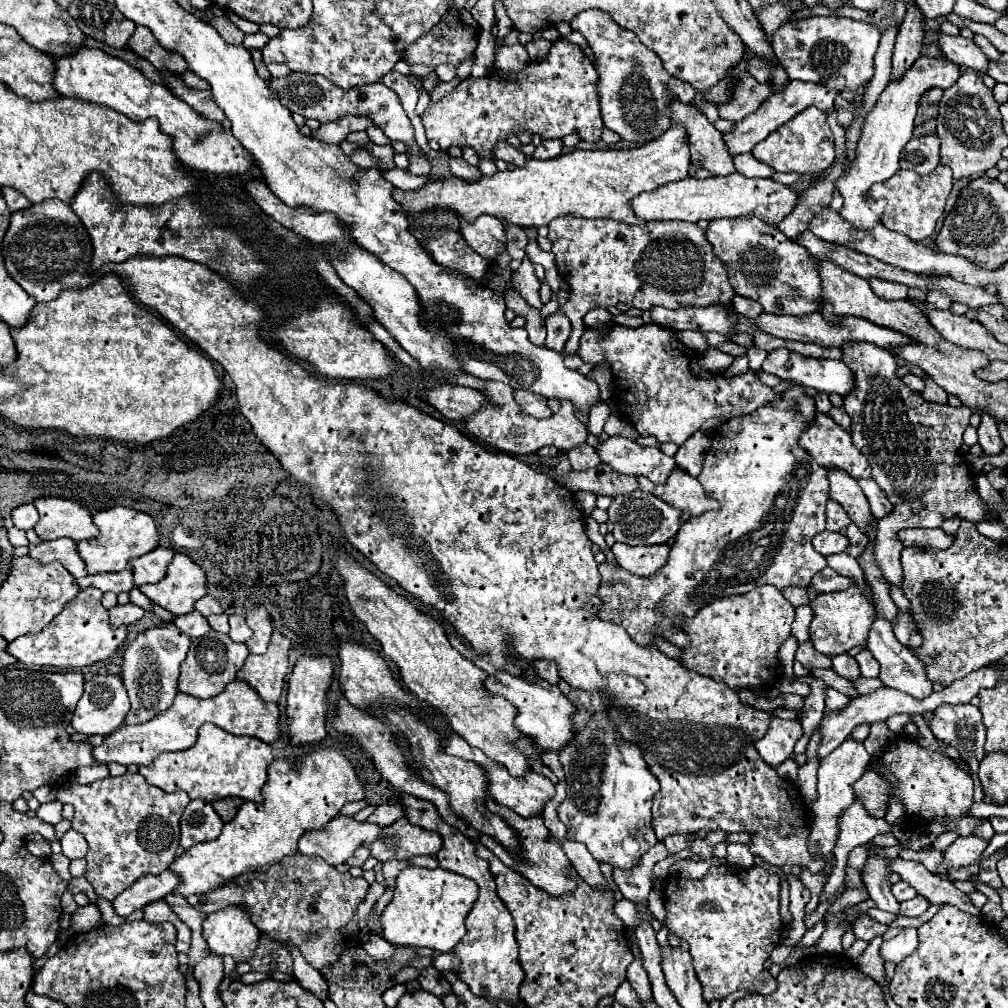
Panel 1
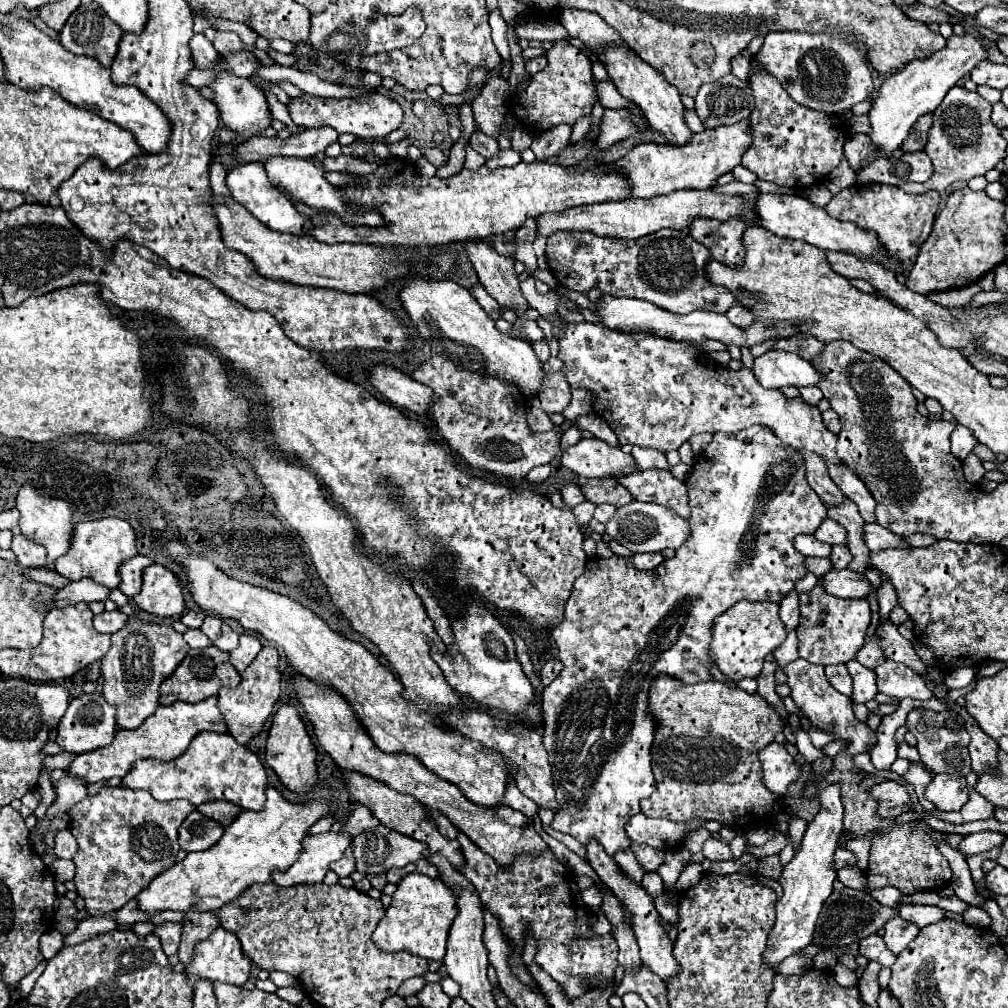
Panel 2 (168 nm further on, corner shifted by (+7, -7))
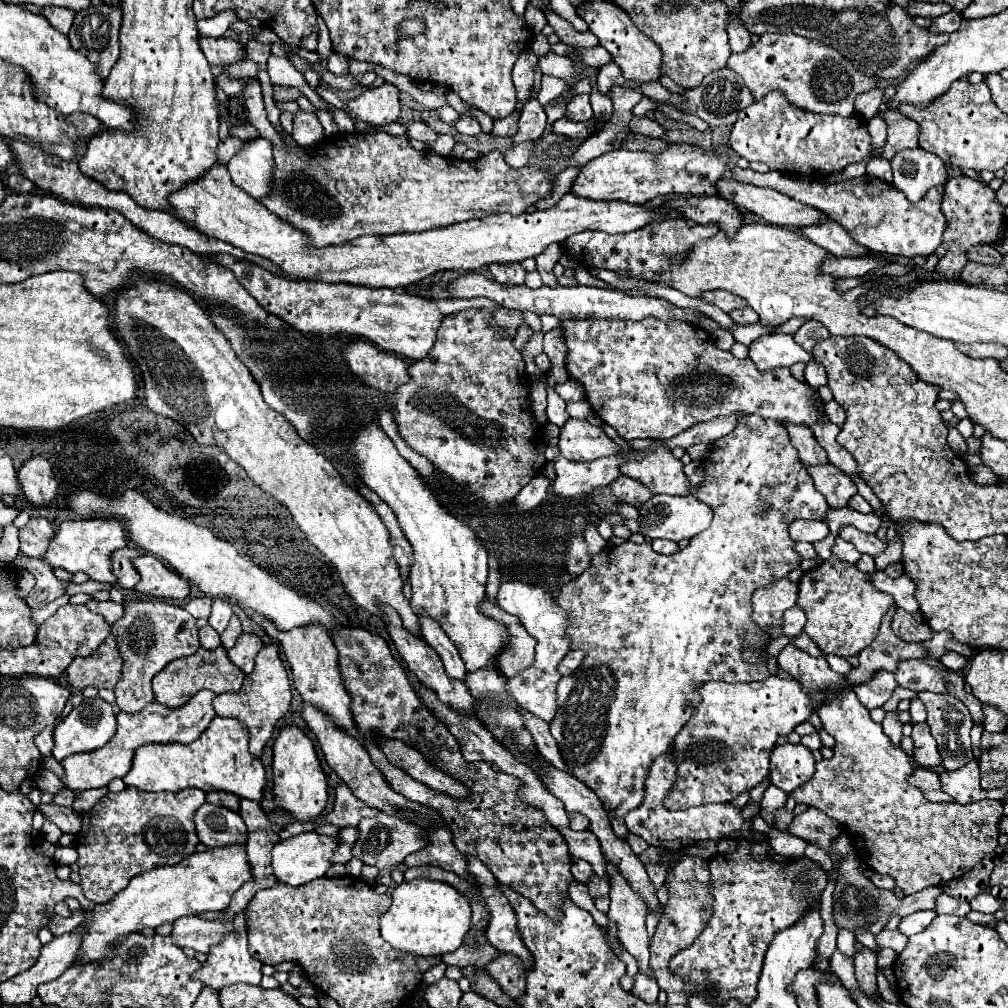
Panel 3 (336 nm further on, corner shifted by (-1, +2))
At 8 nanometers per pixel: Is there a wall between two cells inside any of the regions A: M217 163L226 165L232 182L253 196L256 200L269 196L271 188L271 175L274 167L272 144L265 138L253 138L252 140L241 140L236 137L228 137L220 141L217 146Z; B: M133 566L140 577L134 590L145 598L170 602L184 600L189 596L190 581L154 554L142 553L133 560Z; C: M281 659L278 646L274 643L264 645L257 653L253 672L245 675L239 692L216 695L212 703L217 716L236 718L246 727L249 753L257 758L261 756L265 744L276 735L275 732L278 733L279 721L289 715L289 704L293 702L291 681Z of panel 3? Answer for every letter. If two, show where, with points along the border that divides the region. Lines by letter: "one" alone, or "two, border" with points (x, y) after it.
A: two, border (244, 141), (240, 149), (226, 164)
B: one
C: one

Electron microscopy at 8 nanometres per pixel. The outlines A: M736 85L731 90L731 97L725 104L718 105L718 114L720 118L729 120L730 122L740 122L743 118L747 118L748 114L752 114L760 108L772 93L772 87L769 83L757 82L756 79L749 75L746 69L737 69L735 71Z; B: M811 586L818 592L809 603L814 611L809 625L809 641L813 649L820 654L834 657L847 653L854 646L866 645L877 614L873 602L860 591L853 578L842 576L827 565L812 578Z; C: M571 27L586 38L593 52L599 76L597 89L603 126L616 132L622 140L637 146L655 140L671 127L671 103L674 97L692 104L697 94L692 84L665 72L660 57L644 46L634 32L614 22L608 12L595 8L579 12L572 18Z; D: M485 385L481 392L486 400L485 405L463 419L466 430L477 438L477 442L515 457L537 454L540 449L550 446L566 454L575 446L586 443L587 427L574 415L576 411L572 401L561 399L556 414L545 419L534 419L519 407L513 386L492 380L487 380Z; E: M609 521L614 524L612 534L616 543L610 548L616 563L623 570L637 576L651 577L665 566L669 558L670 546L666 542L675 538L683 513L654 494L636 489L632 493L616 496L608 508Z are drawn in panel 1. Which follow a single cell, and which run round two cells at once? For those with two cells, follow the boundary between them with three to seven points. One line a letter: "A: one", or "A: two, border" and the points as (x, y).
A: one
B: two, border (855, 585), (848, 589), (818, 593)
C: one
D: one
E: two, border (616, 542), (619, 541), (629, 545), (665, 544)

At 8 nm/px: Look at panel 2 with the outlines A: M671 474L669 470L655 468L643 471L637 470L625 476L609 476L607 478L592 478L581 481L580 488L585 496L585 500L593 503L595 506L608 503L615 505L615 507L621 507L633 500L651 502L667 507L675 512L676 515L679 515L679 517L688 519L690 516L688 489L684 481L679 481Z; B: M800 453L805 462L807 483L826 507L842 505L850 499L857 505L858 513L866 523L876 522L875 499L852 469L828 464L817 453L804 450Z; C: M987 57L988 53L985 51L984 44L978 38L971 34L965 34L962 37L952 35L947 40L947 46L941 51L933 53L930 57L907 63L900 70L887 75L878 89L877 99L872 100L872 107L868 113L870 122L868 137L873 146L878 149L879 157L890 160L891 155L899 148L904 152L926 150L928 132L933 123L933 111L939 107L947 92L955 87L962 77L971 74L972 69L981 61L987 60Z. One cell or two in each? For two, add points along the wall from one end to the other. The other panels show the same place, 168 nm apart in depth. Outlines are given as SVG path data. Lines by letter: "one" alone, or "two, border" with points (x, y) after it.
A: two, border (617, 477), (618, 482), (634, 499)
B: two, border (828, 464), (827, 472), (830, 478), (846, 498)
C: two, border (932, 114), (926, 112), (914, 122), (900, 148)

